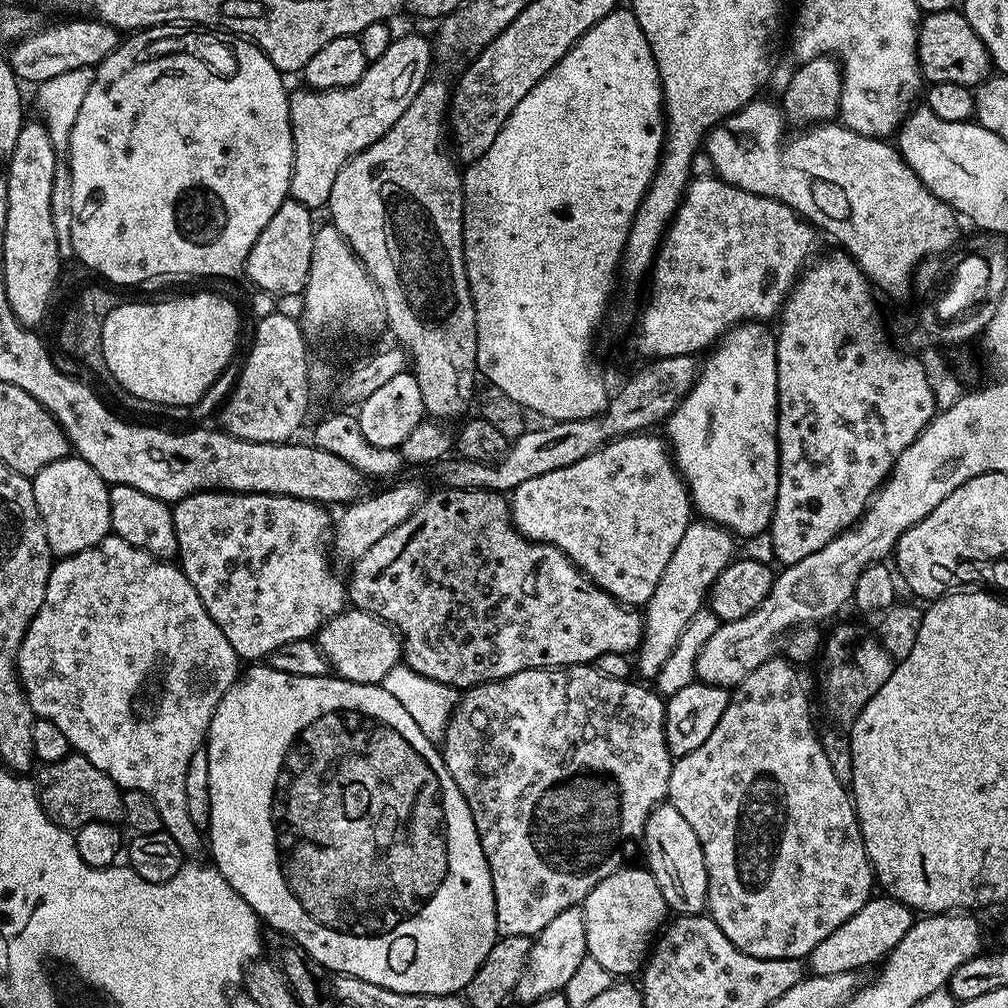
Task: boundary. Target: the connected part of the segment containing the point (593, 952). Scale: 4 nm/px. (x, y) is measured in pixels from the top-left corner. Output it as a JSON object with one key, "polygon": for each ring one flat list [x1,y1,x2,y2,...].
{"polygon":[[625,866,608,875,587,895,582,907,588,955,612,976,620,974,622,978,627,977,624,976,626,974,637,973,647,961,654,937,665,923,664,915,670,912,658,882,644,866]]}

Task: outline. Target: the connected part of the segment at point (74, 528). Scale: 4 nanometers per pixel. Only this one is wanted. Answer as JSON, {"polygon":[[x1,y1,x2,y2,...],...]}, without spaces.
{"polygon":[[69,454,58,462,50,462,38,474,31,477,32,489,34,490,34,502,38,502,40,517,46,530,46,542,50,546,53,557,63,558,73,556,98,542,102,542,112,532,110,522,110,498,108,497,109,485,104,483,102,477,79,456]]}

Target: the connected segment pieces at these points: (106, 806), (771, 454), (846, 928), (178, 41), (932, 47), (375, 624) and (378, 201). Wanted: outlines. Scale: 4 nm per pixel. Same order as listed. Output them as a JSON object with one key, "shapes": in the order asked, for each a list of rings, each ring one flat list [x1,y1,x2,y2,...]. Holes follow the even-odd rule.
{"shapes":[[[69,754,39,770,41,772,37,771,34,776,36,795,40,798,42,810,59,828,75,830,95,820,116,824,123,817,122,789,85,756]],[[745,322,731,329,703,357,705,360,702,360,695,386,666,421,666,440,676,471,688,485,693,509,703,519,720,524,737,537,760,536,763,532,765,535,771,529,778,498,780,447,776,437,776,338,773,329,768,327,764,322]],[[887,894,873,895,872,899,866,901,862,906,862,910,858,910,858,914,854,914,854,918,846,918,846,922,842,922,842,926,838,926,838,930,834,930,834,934,826,934,826,938,822,938,822,942,818,942,818,946,814,946,812,953,806,957,807,967,808,964,812,967,811,975,829,976,847,972,859,973,860,968,866,967,867,964,879,965,884,957,891,954,894,946,898,946,898,942,902,942,902,937,906,935,906,930,910,930,913,919,913,909,906,907,902,902,892,899]],[[167,24,161,28,137,30,131,33,123,42,117,44,116,49,95,69,90,90,86,90,86,98,82,101,82,110,78,110,78,118,74,122,74,130,70,134,70,142,68,143,68,151,66,153,66,159,68,159,68,196,72,199,70,201,72,210,70,238,72,239,72,250,75,259,77,261,80,259,86,267,93,268,98,275,105,276,108,280,113,280,113,282,108,281,113,285,140,284,143,280,154,279,156,272,189,272,192,276,237,275,239,277,244,271,244,263,254,246,254,242,258,238,258,234,262,234,262,226,266,226,266,222,270,222,270,218,274,218,274,210,278,210,278,206,282,206,282,202,289,199,288,187,292,177,292,127,288,117,288,98,290,92,289,89,284,89,285,77,272,65,270,58,266,58,266,54,260,47,252,43,251,40,236,38,233,39,234,42,231,44,230,41,223,40,223,38,228,39,212,30,185,30,183,27,174,24],[155,44,160,44,160,56,152,56,156,52]],[[960,10,927,13,920,22,916,53,920,59,923,77,932,84,956,83,979,86,989,79,994,68,982,38,974,34,970,22,966,22,963,11]],[[349,607,327,620,316,633,314,641,322,655,328,660,328,667,342,680,359,684,383,685,386,674,401,663,400,637,386,622,366,614,360,608]],[[429,78,418,90,418,94,412,100,412,105,378,138,378,142,371,144,366,150,362,150,354,158,350,158,338,170,338,178,334,178,334,186,330,190,330,198,326,205,326,212,332,215,330,224,344,235,345,242,352,248,360,263,364,265,365,271,380,292,380,303,382,305,383,319,388,319,388,328,396,335,395,343,403,348,407,359,410,361,411,371,418,382,418,390,422,390,422,406,425,413,433,420,441,422,452,422,455,416,463,417,468,403,472,400,472,391,476,388,478,381,478,369,476,366,476,355,478,354,478,338,476,337,476,307,472,301,472,291,468,285,468,275,464,265,464,177,457,161,450,155,446,147,446,117,450,103,450,84,444,80]]]}

